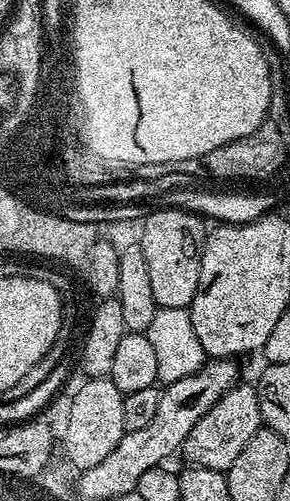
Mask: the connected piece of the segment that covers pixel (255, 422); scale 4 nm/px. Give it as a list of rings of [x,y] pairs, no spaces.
[[[239,381],[232,389],[228,389],[228,393],[224,393],[224,397],[220,397],[220,401],[216,401],[216,405],[212,405],[212,409],[208,409],[208,413],[204,413],[204,417],[200,417],[200,421],[196,421],[196,425],[192,425],[192,433],[188,433],[188,437],[182,443],[180,455],[187,459],[187,464],[225,473],[232,461],[240,457],[244,445],[248,445],[248,441],[252,441],[254,434],[263,430],[263,427],[257,386],[250,384],[249,387],[245,381]]]

